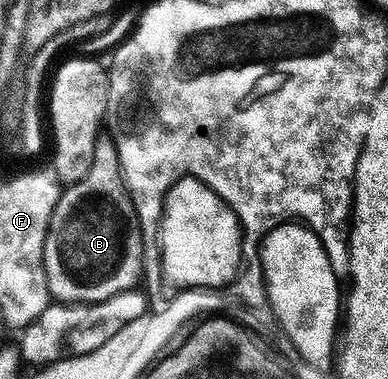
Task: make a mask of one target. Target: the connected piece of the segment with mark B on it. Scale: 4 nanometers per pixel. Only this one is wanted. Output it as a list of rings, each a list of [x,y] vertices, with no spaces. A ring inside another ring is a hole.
[[[100,136],[86,176],[63,187],[52,213],[44,241],[48,292],[64,304],[101,302],[133,289],[141,281],[142,268],[143,232],[120,172],[116,143]]]

